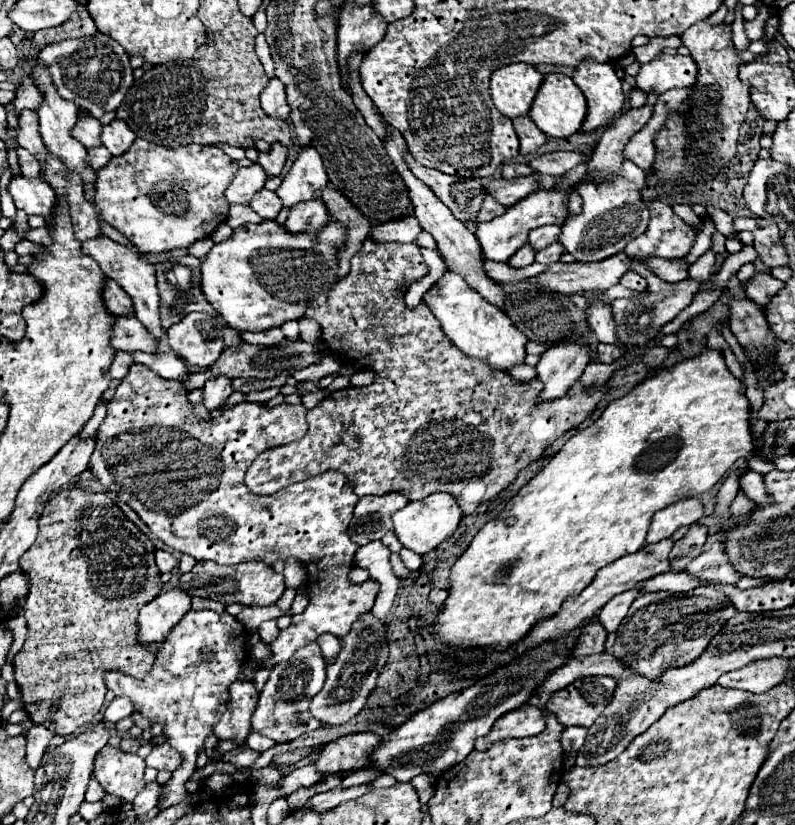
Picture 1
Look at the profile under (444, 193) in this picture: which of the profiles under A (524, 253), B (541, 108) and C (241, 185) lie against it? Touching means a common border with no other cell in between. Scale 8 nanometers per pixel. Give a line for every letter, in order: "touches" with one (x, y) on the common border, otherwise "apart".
A: apart
B: apart
C: apart

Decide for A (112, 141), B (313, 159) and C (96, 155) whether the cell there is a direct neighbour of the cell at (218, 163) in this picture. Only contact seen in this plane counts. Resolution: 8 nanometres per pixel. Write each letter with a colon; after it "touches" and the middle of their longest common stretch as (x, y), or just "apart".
A: touches (126, 150)
B: apart
C: touches (105, 165)

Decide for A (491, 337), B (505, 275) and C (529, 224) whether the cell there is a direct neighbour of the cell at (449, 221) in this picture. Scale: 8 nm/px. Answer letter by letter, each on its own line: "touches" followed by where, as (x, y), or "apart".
A: touches (475, 289)
B: touches (488, 276)
C: touches (478, 242)

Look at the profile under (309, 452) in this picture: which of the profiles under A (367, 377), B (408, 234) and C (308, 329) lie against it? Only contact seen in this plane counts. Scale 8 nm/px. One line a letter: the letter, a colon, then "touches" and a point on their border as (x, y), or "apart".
A: touches (371, 383)
B: touches (389, 242)
C: touches (318, 323)

